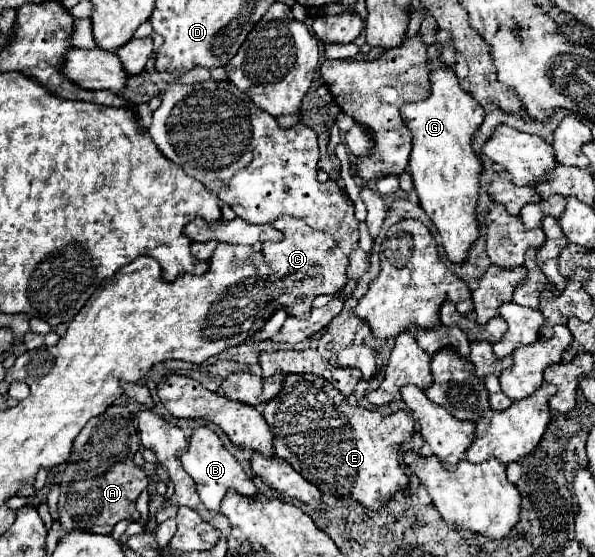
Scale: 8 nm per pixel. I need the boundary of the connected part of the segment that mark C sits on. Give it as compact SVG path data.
M285 215L277 219L273 227L279 229L285 237L281 243L263 243L261 253L283 283L279 293L279 309L283 309L291 317L307 319L315 297L335 295L347 285L347 257L343 255L343 251L339 251L331 235L307 227L301 219Z

